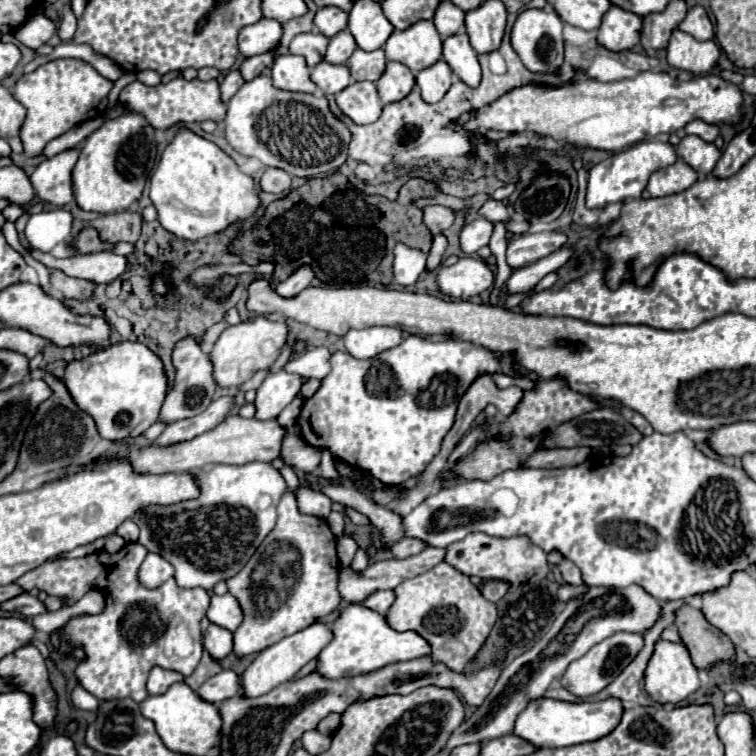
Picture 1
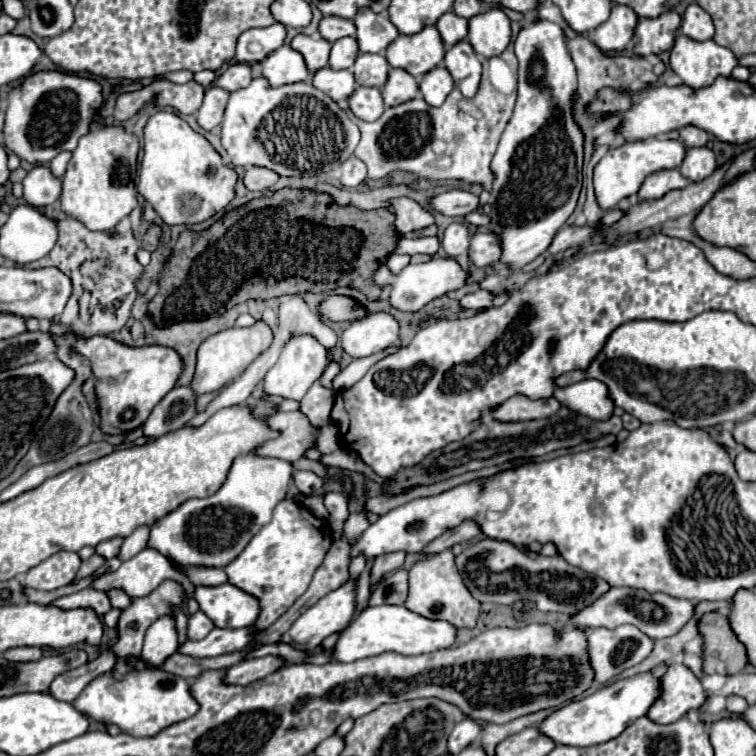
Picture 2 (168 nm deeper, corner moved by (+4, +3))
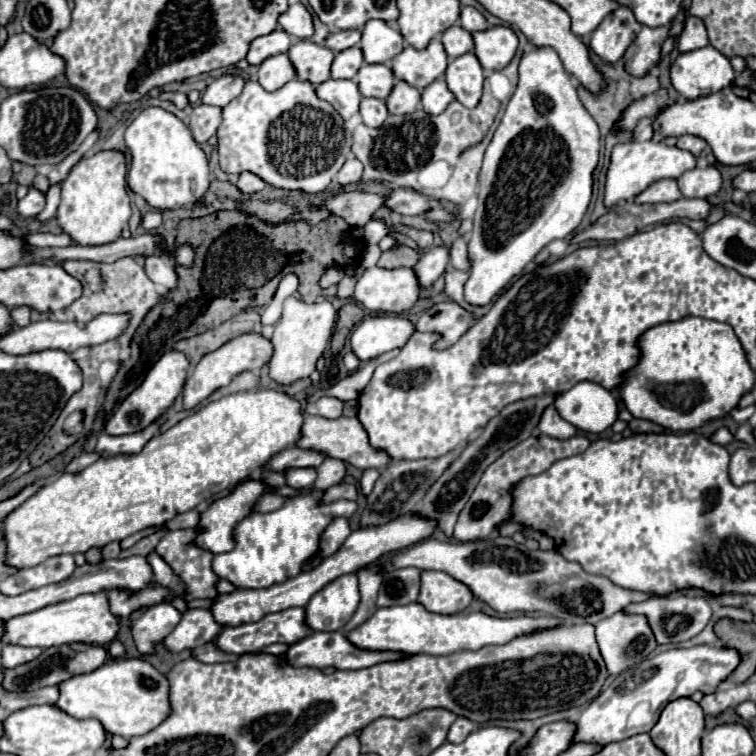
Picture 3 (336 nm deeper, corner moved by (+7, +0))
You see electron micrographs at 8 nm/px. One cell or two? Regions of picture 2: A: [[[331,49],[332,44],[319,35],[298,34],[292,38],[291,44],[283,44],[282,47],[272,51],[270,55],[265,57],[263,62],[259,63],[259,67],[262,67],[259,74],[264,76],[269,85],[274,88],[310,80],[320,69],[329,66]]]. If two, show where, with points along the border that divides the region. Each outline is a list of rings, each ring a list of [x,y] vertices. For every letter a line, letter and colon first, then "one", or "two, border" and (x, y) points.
A: two, border (291, 44), (303, 59), (310, 78)

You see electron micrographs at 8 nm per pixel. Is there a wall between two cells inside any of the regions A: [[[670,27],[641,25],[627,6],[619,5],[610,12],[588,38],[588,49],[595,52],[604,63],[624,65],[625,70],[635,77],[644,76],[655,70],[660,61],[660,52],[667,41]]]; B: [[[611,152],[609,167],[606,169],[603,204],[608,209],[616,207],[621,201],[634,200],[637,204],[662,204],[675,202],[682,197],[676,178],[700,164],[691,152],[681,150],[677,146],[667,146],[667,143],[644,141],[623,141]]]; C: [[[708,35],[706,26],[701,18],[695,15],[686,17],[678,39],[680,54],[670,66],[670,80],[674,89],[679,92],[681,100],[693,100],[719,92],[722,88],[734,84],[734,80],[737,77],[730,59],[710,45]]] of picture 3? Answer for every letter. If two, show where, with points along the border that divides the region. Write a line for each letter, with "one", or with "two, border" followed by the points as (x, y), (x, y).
A: two, border (642, 25), (626, 48), (620, 59), (621, 61)
B: two, border (675, 179), (672, 177), (657, 179), (645, 187), (634, 199)
C: two, border (709, 45), (694, 49), (680, 53)

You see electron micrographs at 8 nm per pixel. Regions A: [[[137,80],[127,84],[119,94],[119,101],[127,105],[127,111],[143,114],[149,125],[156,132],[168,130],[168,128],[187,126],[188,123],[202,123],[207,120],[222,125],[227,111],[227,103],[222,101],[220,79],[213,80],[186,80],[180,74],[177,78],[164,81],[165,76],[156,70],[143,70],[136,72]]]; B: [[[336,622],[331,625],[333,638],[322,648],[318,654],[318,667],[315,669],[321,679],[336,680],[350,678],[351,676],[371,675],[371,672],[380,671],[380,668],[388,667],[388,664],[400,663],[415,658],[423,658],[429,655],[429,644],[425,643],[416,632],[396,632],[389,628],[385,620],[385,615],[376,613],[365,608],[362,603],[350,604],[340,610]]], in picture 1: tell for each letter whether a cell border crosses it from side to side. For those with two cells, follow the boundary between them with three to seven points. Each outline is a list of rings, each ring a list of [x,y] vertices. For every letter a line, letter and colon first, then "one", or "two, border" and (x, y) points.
A: two, border (137, 80), (139, 79), (147, 85), (156, 85), (164, 81)
B: one

